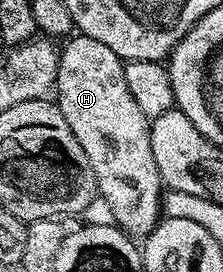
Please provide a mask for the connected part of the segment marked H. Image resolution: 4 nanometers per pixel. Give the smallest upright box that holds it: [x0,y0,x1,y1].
[54,33,162,238]

